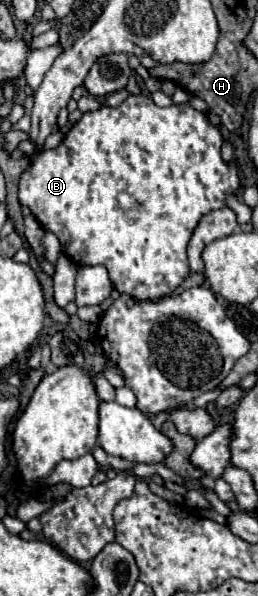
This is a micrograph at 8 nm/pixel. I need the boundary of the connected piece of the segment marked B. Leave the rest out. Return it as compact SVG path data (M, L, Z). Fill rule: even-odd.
M129 96L123 100L119 106L101 106L95 112L85 112L81 120L65 134L63 142L53 148L53 150L43 150L39 152L33 160L31 166L21 174L19 180L19 202L29 206L31 214L37 218L37 222L43 226L43 230L53 232L63 248L63 254L77 266L95 266L101 264L109 272L109 280L113 282L113 288L119 294L129 294L141 300L155 300L161 298L169 292L173 292L187 276L189 276L189 262L187 262L187 244L189 238L199 224L201 216L219 210L225 206L225 196L235 194L239 190L239 176L235 164L225 164L221 160L221 146L223 138L221 132L205 118L203 112L191 108L189 104L179 104L179 106L169 106L161 108L157 106L149 96Z

